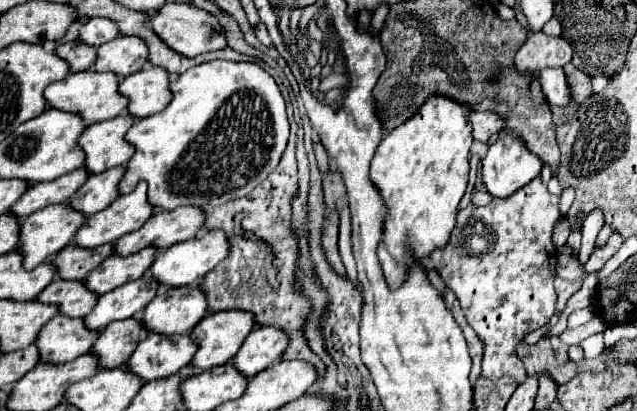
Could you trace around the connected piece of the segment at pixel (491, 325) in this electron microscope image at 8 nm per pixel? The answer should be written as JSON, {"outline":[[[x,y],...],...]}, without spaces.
{"outline":[[[541,177],[527,183],[521,191],[511,195],[509,199],[493,199],[485,207],[469,205],[457,215],[457,225],[451,233],[451,241],[447,247],[433,251],[431,261],[445,285],[455,293],[461,303],[461,309],[475,329],[479,339],[485,343],[485,357],[483,357],[483,371],[485,379],[499,379],[499,377],[513,377],[519,383],[527,379],[525,367],[521,359],[515,355],[515,345],[533,329],[543,327],[553,311],[555,311],[555,245],[553,245],[553,225],[561,219],[559,215],[559,197],[551,195],[549,189],[543,185]]]}

